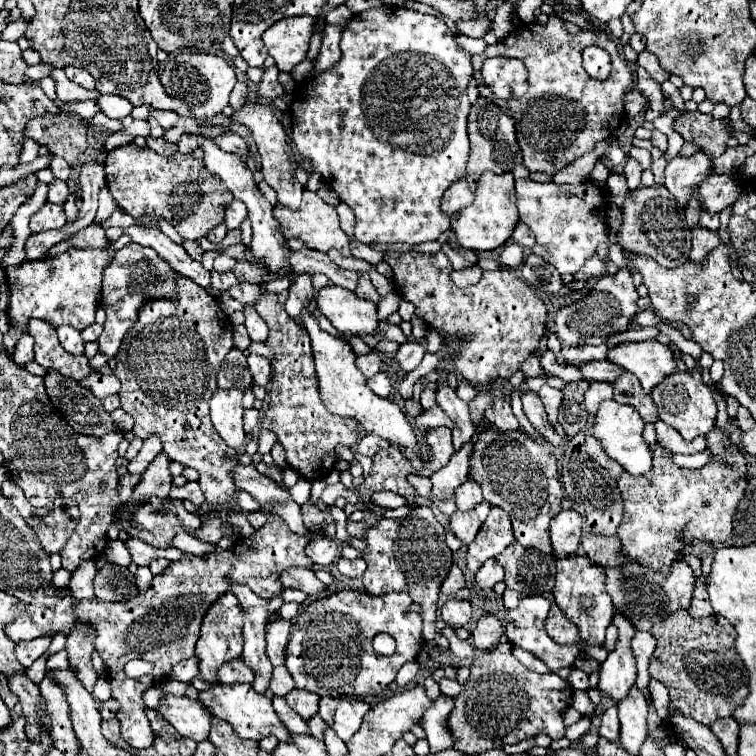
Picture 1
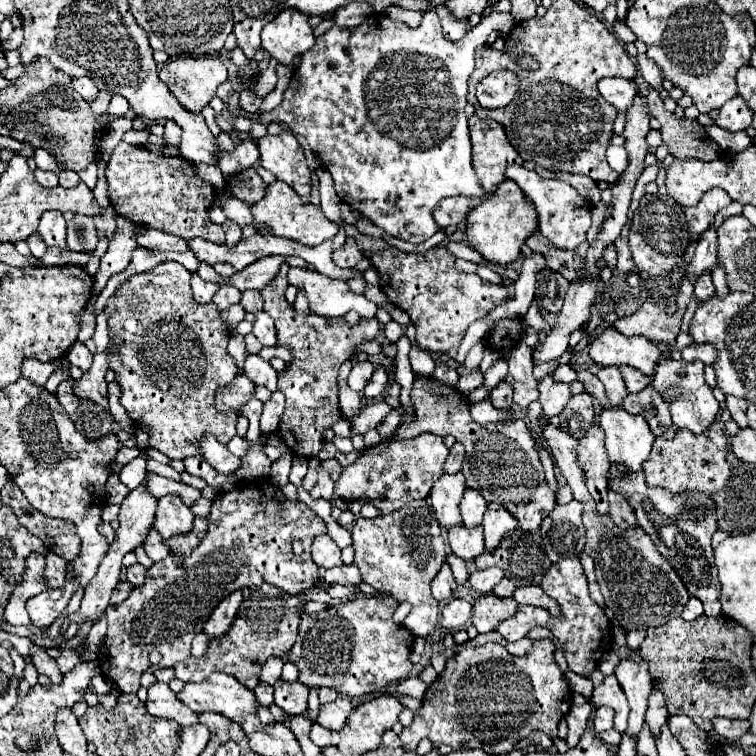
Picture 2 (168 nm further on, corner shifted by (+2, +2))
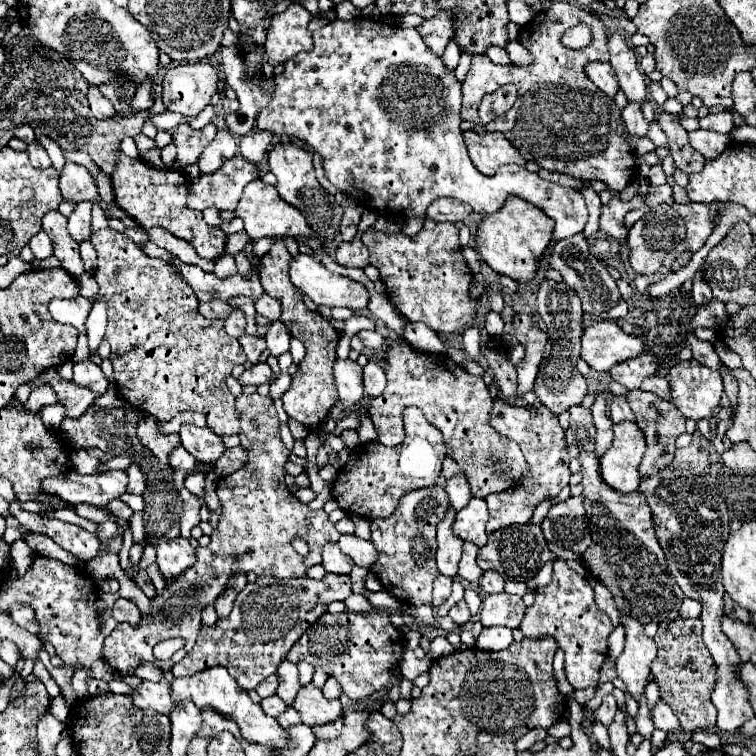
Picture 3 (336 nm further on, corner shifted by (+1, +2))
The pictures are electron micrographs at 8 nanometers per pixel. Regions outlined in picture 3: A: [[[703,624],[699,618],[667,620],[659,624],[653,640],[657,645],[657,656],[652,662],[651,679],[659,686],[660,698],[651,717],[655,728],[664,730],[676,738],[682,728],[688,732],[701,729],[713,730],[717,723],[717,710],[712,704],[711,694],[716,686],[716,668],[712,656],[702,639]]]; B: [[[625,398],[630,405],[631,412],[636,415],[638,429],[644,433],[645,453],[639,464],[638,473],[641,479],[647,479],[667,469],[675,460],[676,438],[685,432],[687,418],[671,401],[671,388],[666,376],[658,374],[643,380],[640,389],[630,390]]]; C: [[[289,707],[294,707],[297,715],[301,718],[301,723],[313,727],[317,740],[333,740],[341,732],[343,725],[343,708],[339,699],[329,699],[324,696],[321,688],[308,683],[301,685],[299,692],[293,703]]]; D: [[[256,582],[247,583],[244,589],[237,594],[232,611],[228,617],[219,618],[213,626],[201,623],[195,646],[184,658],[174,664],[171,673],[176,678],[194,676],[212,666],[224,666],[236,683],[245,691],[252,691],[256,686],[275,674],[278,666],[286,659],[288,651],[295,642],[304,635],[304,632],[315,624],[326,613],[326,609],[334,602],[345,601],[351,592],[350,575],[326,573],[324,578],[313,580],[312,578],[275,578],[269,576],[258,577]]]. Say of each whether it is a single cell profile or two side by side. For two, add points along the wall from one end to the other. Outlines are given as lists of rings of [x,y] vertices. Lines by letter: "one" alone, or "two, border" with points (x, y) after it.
A: two, border (661, 697), (671, 709), (681, 727)
B: two, border (640, 389), (651, 391), (661, 398), (670, 401)
C: two, border (341, 716), (327, 722), (313, 727)
D: one

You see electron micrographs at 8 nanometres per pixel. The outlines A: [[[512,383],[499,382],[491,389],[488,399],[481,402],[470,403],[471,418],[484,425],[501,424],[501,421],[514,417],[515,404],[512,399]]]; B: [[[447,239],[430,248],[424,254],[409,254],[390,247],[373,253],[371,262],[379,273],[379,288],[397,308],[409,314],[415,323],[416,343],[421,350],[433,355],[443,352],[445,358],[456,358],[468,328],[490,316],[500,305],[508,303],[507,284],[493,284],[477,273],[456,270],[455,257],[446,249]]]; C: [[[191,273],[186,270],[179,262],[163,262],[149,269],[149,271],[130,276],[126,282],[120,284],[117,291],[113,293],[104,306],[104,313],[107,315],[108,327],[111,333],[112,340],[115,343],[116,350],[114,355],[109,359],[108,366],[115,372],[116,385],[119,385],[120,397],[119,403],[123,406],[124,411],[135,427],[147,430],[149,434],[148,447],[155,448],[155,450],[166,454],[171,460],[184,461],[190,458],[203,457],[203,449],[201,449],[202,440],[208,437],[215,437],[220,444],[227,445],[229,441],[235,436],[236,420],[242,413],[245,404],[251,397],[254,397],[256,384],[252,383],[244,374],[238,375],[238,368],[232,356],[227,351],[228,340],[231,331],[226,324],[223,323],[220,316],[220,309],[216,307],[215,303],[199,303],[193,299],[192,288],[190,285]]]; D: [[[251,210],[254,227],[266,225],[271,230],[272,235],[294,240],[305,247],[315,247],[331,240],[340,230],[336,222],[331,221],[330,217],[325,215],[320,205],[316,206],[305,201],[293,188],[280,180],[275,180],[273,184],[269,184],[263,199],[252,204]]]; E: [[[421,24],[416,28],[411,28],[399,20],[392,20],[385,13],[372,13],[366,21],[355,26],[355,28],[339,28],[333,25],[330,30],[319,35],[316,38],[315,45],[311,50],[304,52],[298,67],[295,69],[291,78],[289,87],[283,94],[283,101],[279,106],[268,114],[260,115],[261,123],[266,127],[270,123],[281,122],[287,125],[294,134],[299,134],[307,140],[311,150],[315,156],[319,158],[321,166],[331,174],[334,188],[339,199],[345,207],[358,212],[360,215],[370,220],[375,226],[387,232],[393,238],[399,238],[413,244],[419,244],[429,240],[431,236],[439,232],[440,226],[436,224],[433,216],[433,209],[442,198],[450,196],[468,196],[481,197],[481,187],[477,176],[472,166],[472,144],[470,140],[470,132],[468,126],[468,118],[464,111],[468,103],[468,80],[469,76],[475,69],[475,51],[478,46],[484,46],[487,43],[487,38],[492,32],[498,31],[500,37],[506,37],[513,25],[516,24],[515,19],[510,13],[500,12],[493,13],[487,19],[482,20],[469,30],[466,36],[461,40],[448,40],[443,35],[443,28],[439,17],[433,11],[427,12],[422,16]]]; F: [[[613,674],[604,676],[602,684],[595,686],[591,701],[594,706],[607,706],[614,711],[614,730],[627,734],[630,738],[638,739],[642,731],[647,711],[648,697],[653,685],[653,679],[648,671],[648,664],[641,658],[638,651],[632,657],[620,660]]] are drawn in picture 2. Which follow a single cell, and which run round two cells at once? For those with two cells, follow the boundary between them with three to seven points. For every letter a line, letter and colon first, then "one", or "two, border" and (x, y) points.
A: two, border (488, 398), (490, 403), (497, 409), (512, 411)
B: one
C: two, border (237, 374), (230, 382), (220, 386), (213, 396), (213, 407), (217, 412), (236, 415)
D: one
E: one
F: two, border (614, 672), (614, 676), (626, 697), (629, 707), (624, 733)

